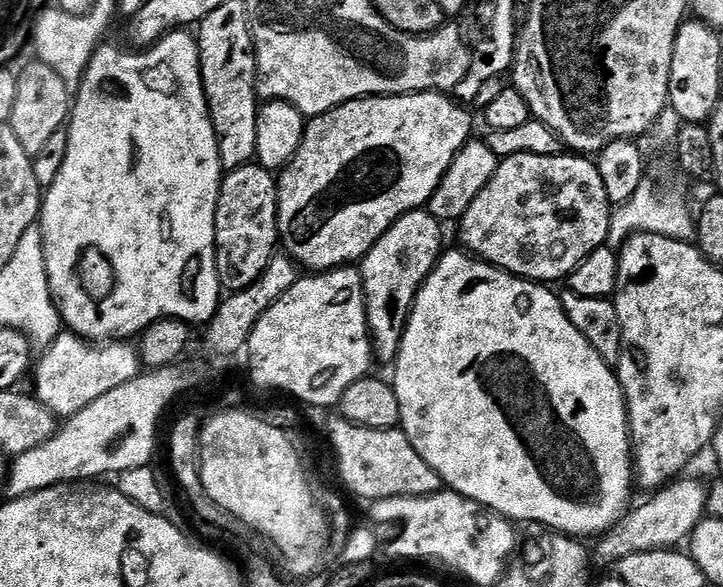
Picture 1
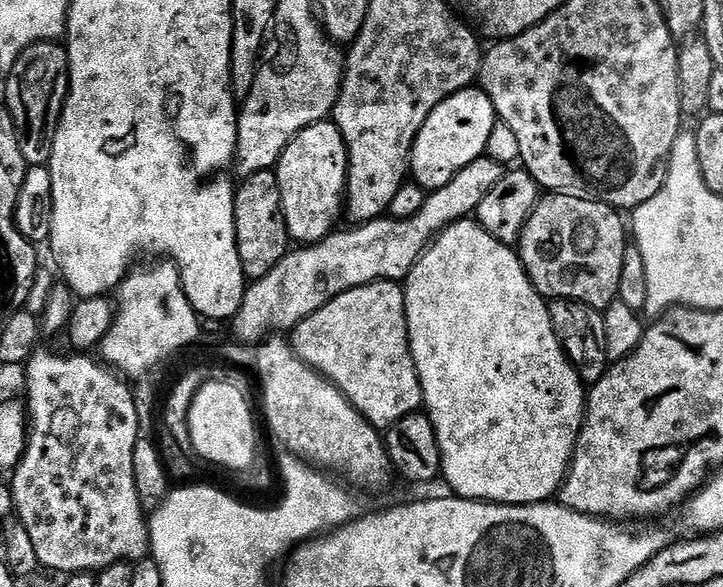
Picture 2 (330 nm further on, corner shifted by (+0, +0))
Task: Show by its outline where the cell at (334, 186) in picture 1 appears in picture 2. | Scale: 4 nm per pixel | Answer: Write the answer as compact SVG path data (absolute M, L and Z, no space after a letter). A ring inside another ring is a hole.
M465 86L453 96L445 98L438 106L434 106L434 110L430 110L430 114L424 119L422 126L414 133L414 139L410 144L411 179L425 190L435 190L446 186L446 182L450 182L450 178L454 178L466 166L470 166L475 160L479 160L485 155L491 128L496 121L498 121L498 117L492 108L490 98L485 92L480 91L479 87Z

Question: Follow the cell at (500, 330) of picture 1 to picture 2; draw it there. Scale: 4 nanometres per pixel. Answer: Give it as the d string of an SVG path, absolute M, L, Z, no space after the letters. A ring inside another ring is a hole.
M475 219L452 222L428 244L402 281L402 324L406 329L406 352L412 357L412 365L420 379L422 408L436 432L442 477L452 487L449 489L466 500L483 500L493 504L539 504L555 497L564 483L576 446L578 429L584 419L586 388L580 385L579 374L568 365L569 357L552 327L549 305L528 279L519 255L508 248L507 243L501 242Z

